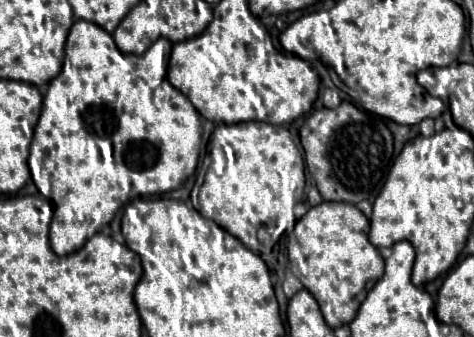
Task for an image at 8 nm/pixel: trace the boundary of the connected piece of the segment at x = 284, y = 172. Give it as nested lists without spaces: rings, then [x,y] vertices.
[[[262,121],[220,124],[210,142],[201,164],[204,172],[198,174],[190,194],[194,209],[199,212],[200,192],[202,217],[218,223],[250,251],[270,253],[278,237],[294,227],[294,207],[304,193],[304,159],[290,131]]]

